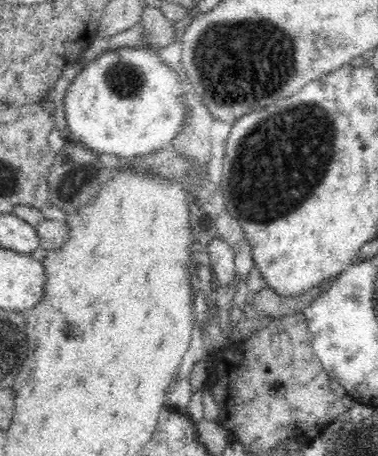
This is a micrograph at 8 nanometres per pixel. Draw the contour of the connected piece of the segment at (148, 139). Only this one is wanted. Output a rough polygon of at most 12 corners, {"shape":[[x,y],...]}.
{"shape":[[141,45],[68,81],[70,141],[125,159],[172,146],[178,76]]}

